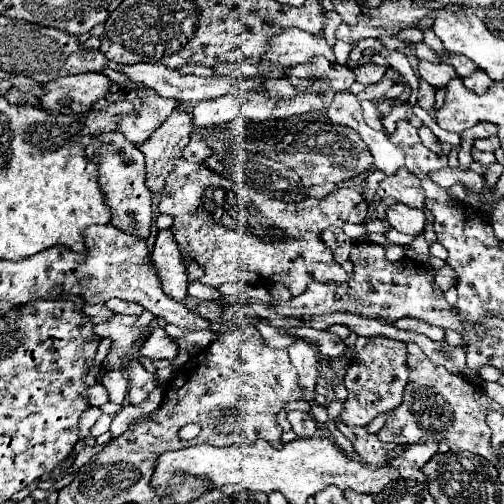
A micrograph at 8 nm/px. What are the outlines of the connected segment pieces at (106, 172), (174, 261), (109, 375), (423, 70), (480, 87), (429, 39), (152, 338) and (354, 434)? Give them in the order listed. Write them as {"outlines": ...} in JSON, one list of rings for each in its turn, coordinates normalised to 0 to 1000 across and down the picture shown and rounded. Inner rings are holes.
{"outlines":[[[[238,262],[210,266],[210,270],[187,270],[202,282],[198,294],[198,321],[194,341],[198,353],[230,353],[206,361],[206,381],[214,393],[214,405],[222,413],[222,444],[230,452],[250,452],[250,460],[266,460],[270,468],[298,468],[298,437],[302,437],[302,381],[286,369],[286,306],[274,294],[262,294],[266,286],[254,282]]],[[[341,456],[313,460],[306,496],[298,500],[298,520],[310,532],[310,544],[313,544],[313,556],[321,560],[325,583],[361,603],[369,595],[373,544],[369,544],[369,528],[361,524],[357,492],[345,480]]],[[[214,734],[202,742],[202,766],[210,766],[214,782],[218,782],[218,798],[242,802],[242,794],[250,790],[254,778],[254,754],[238,734]]],[[[829,119],[829,155],[845,159],[849,167],[857,167],[861,175],[881,175],[901,151],[905,139],[893,127],[861,127],[861,123],[845,123],[845,119]]],[[[944,139],[937,151],[921,155],[921,171],[925,171],[929,179],[937,179],[940,187],[960,187],[972,167],[976,167],[976,159],[972,159],[972,155],[964,151],[964,143],[956,143],[956,139]]],[[[845,56],[841,60],[841,79],[837,79],[849,95],[857,95],[861,103],[869,103],[873,107],[873,119],[885,119],[885,95],[877,91],[877,83],[873,83],[873,75],[861,67],[861,60],[857,56]]],[[[310,651],[310,655],[290,671],[290,679],[282,683],[282,694],[278,694],[278,702],[282,702],[286,710],[298,710],[298,714],[321,714],[321,710],[345,714],[349,698],[353,698],[353,683],[341,679],[321,651]]],[[[663,829],[671,853],[702,881],[714,913],[734,925],[762,925],[770,897],[778,897],[790,881],[758,877],[750,861],[734,861],[730,845],[690,845],[675,829]]]]}

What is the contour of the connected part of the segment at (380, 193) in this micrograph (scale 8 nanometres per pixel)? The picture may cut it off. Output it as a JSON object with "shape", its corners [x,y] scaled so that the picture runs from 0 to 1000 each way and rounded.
{"shape":[[[794,333],[782,349],[766,349],[750,377],[746,389],[758,393],[782,393],[786,401],[798,401],[813,413],[841,413],[841,389],[837,389],[837,369],[833,357],[821,353],[806,333]]]}

